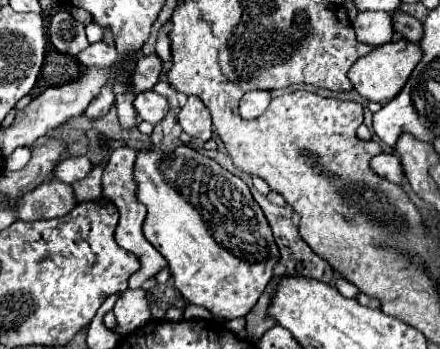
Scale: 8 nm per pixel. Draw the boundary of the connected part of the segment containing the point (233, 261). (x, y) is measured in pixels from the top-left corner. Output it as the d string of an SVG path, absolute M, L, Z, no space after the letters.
M178 146L172 154L142 150L136 158L136 182L138 200L148 208L144 236L168 260L172 282L182 298L188 304L210 310L216 318L231 320L246 316L272 280L274 266L280 258L270 224L252 198L250 188L220 164L188 146Z

